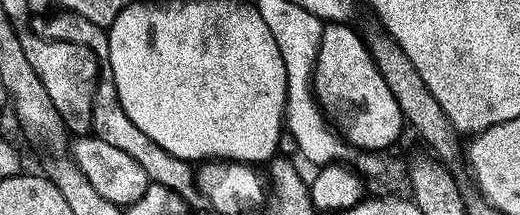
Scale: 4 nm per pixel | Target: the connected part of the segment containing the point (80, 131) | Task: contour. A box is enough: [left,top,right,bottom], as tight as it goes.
[20,31,98,135]

